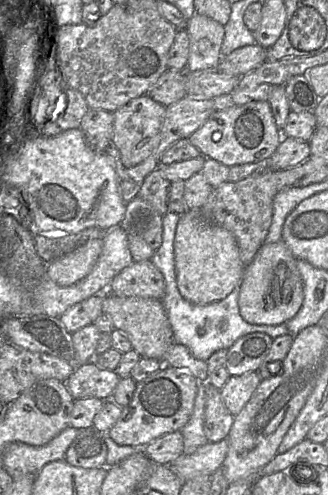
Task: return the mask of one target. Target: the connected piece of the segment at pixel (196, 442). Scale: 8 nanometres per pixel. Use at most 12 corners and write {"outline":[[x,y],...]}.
{"outline":[[199,382],[190,419],[179,430],[183,454],[208,443],[203,428],[206,382]]}

